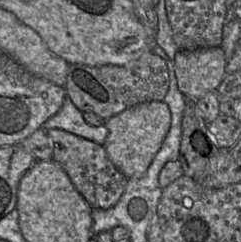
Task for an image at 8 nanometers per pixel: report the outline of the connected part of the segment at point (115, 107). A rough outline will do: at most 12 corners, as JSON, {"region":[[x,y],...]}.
{"region":[[146,51],[124,66],[70,64],[65,90],[107,120],[163,101],[166,62]]}

